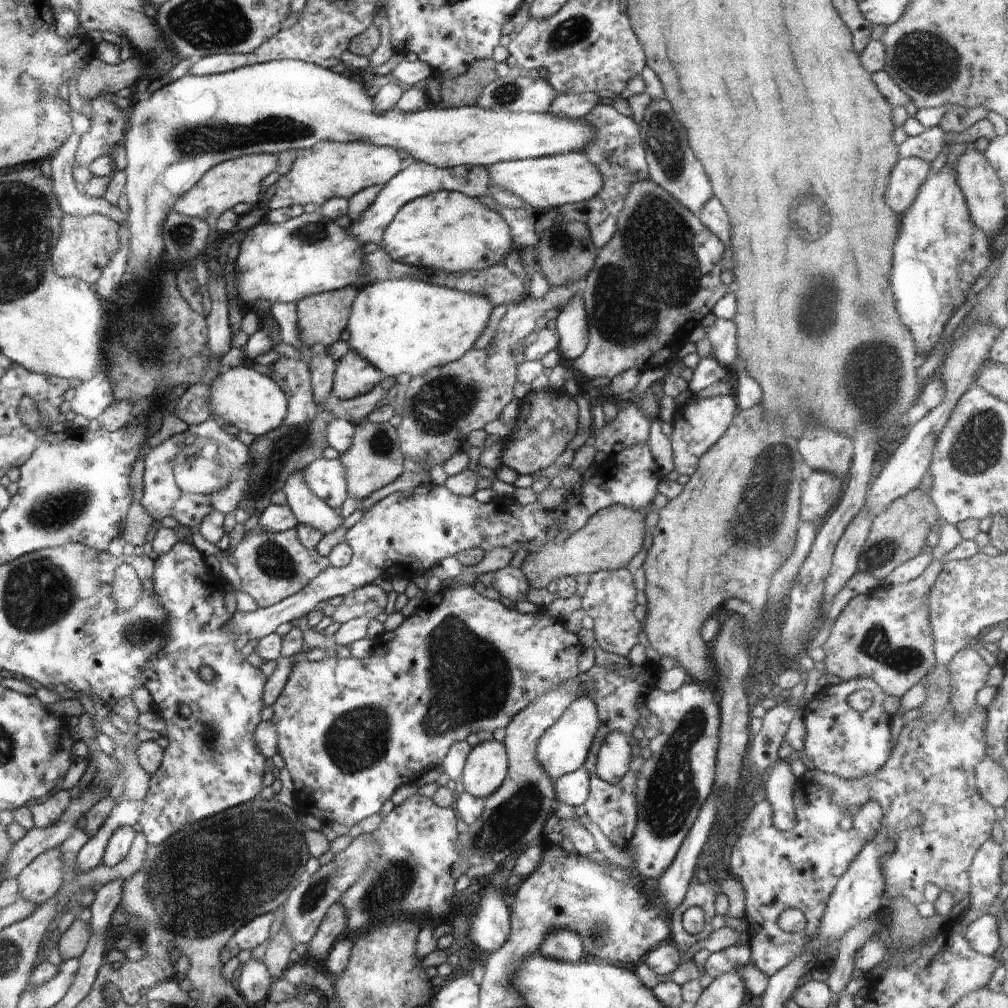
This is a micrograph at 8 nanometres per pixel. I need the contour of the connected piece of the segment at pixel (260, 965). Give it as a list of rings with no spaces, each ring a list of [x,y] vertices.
[[[251,958],[240,966],[236,988],[252,1006],[269,996],[273,979],[264,962]]]

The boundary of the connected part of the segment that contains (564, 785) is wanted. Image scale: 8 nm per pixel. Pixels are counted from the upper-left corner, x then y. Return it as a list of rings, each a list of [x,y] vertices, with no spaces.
[[[584,767],[561,776],[554,783],[557,803],[565,802],[570,806],[580,806],[586,802],[590,794],[589,776]]]

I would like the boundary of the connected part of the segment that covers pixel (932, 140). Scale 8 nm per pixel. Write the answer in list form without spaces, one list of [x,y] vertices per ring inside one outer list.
[[[938,126],[930,130],[925,129],[918,136],[906,138],[897,148],[899,157],[916,157],[931,163],[942,152],[944,146],[944,130]]]

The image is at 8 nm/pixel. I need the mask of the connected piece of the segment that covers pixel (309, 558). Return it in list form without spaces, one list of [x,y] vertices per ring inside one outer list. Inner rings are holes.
[[[255,526],[248,534],[245,534],[242,542],[229,554],[236,558],[236,570],[240,577],[241,590],[248,593],[259,607],[269,607],[297,592],[300,592],[320,572],[324,572],[331,566],[328,557],[321,556],[315,548],[308,549],[302,546],[295,529],[288,529],[284,532],[268,532],[260,526]]]

